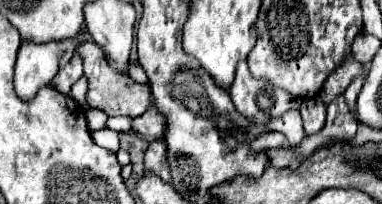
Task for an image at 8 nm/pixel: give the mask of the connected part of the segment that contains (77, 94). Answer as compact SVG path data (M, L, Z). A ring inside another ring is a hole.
M80 78L74 86L72 86L72 90L70 90L70 96L72 98L76 98L76 102L82 106L82 110L90 110L90 106L88 106L88 102L86 102L86 92L88 92L88 82L86 82L86 78Z

